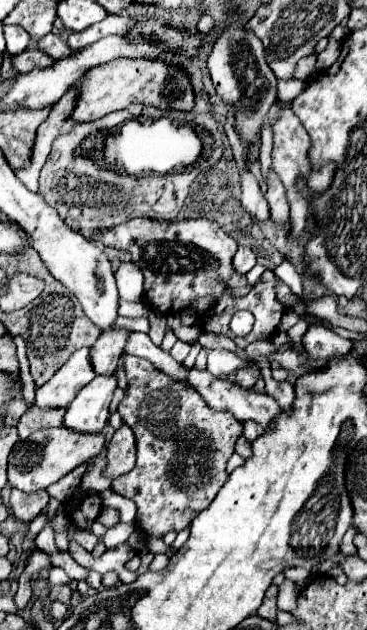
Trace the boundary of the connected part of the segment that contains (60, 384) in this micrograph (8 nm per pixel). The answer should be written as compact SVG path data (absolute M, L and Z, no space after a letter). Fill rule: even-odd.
M90 348L76 350L68 362L36 390L36 404L40 408L66 408L94 376Z

